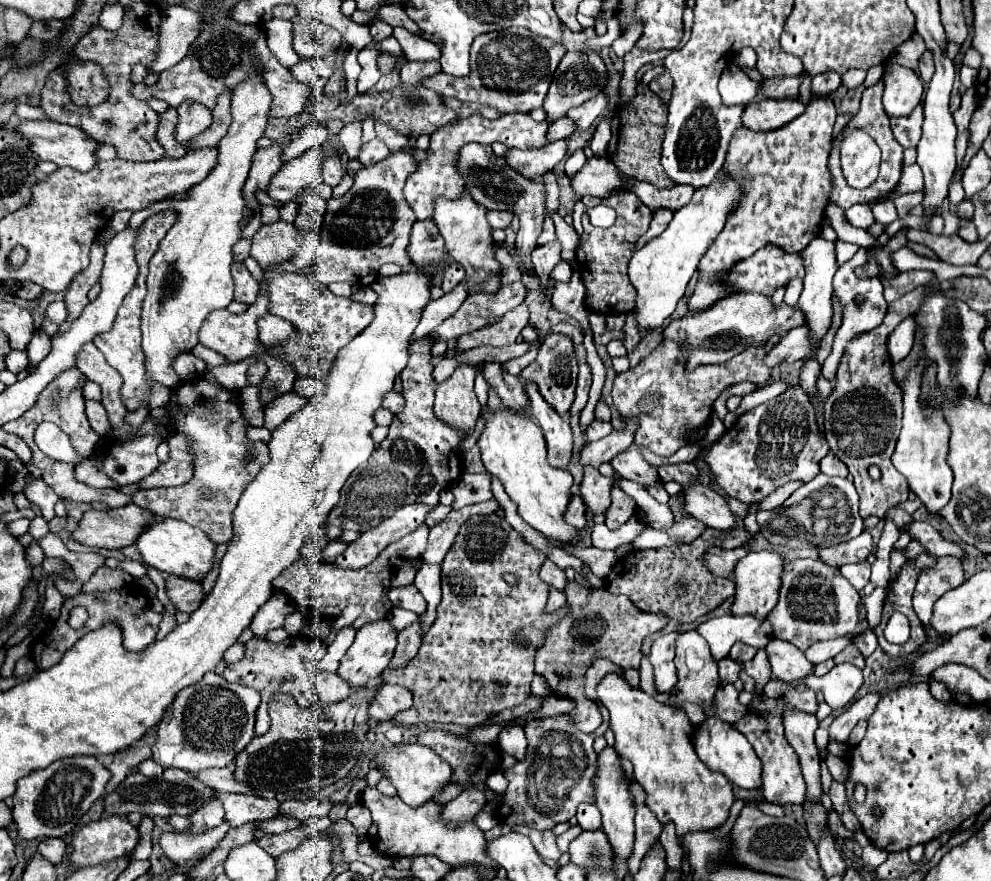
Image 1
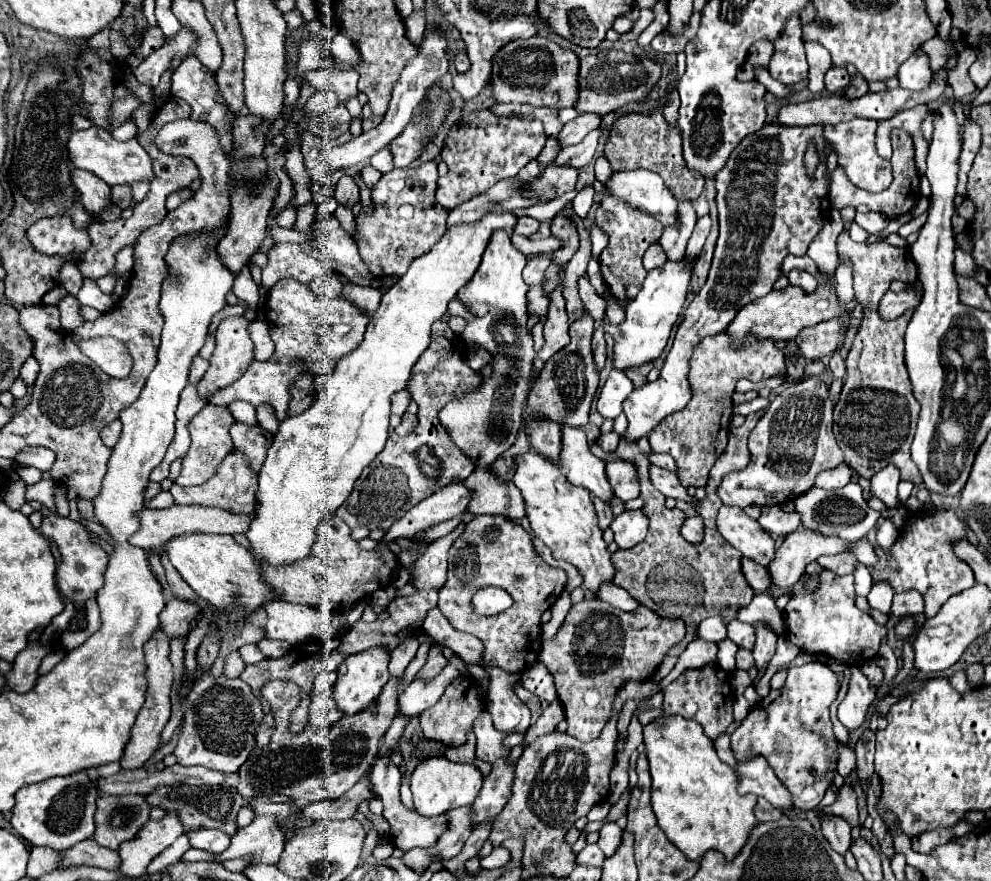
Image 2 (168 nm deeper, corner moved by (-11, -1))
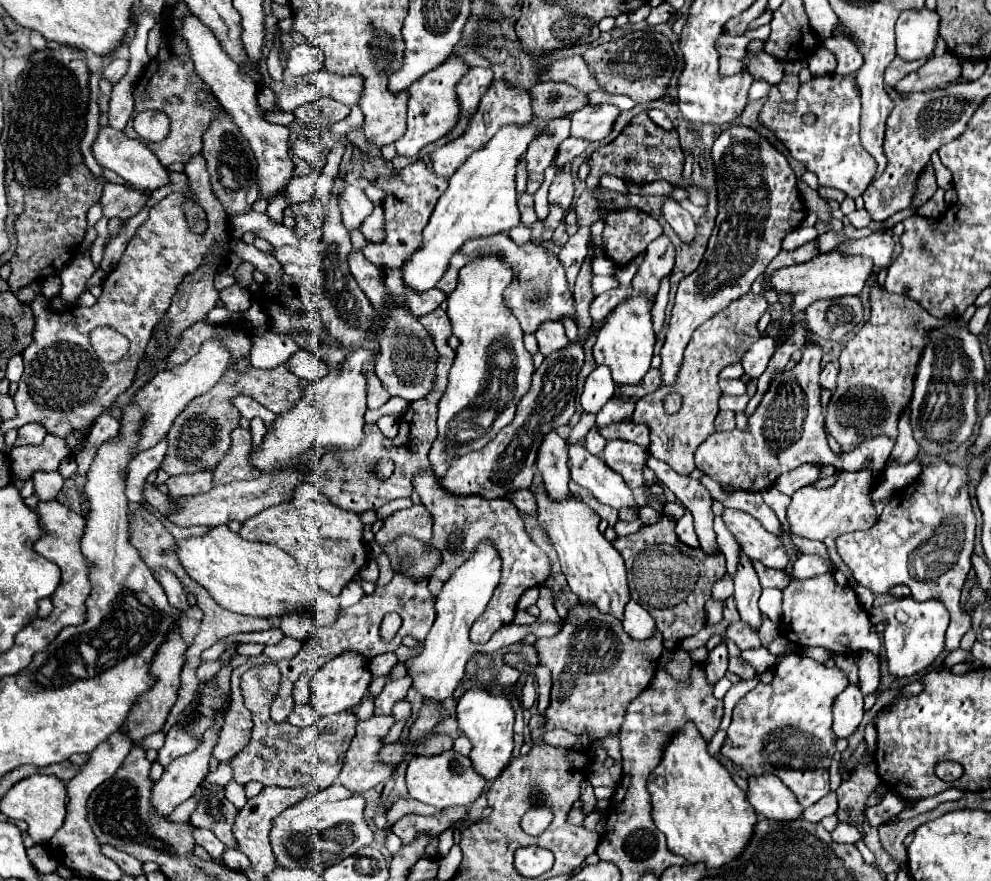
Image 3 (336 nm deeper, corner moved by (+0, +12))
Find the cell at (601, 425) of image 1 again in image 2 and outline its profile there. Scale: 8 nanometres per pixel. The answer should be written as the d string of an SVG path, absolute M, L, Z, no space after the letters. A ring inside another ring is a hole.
M611 431L611 433L603 433L603 435L597 439L597 443L601 445L601 449L603 449L605 453L613 453L613 451L617 449L619 435L617 435L615 431Z

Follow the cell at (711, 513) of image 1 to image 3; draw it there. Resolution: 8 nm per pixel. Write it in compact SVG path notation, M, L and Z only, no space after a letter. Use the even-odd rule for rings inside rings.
M724 508L722 512L726 528L734 534L740 550L752 558L760 560L764 566L784 570L788 564L786 548L780 544L778 536L770 534L754 516L742 510Z

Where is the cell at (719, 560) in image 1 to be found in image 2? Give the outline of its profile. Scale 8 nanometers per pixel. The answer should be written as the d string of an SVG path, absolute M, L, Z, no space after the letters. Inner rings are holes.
M743 559L743 573L755 593L765 593L767 589L771 589L771 575L767 575L767 569L761 567L759 563Z

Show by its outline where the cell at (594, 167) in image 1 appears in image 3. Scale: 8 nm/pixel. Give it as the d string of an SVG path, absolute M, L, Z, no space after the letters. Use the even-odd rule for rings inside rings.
M666 198L662 204L662 216L666 218L666 222L672 226L672 230L684 240L684 242L692 242L696 236L696 224L692 220L692 216L674 200L674 198Z

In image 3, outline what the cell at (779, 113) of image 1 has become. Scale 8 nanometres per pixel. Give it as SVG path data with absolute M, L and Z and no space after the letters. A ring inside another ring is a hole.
M950 52L940 56L940 58L930 58L922 68L916 72L906 74L894 90L900 94L908 92L926 92L926 90L936 90L948 82L954 82L960 78L960 62L956 56Z

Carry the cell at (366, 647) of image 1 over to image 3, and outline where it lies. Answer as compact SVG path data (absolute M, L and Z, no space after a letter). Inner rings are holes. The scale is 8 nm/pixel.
M346 652L340 654L336 658L332 658L332 662L326 662L314 676L312 680L312 694L310 694L310 704L314 706L318 716L330 716L336 712L342 712L346 708L352 708L356 704L360 704L364 692L368 690L372 682L372 674L368 670L368 660L362 658L360 654L354 652Z

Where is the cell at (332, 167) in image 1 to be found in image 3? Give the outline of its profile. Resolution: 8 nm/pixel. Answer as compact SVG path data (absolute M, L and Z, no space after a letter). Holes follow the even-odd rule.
M344 186L342 194L338 196L338 206L342 214L342 224L352 230L362 224L362 220L372 212L372 202L366 194L356 186Z

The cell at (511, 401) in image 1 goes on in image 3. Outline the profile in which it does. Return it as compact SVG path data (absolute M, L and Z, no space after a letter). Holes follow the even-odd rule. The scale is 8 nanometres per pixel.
M556 430L548 432L544 436L544 442L540 444L538 458L536 458L536 470L542 476L542 482L548 490L548 496L556 500L564 500L570 496L568 490L568 444L564 438L556 434Z

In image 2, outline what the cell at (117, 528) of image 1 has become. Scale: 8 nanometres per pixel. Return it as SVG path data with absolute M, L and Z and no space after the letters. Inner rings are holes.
M173 505L169 509L143 509L139 513L141 529L131 535L131 543L143 549L161 549L163 543L171 541L173 537L185 535L185 533L217 533L217 535L235 535L235 533L247 533L247 527L251 523L253 513L239 515L217 507L203 507L203 505Z

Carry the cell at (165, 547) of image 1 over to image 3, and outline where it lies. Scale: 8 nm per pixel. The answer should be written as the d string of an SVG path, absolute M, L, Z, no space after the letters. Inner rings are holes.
M228 526L210 528L202 536L182 538L176 544L174 554L184 566L186 574L194 578L208 594L226 610L246 616L280 616L288 610L310 610L316 626L326 626L340 614L338 598L324 594L306 582L306 574L296 566L296 560L276 546L248 542L232 532Z

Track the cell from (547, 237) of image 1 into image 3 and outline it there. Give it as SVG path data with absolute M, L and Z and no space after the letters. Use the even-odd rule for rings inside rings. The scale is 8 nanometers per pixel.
M570 164L562 168L562 174L558 174L550 186L548 202L558 204L562 210L568 210L574 200L574 178L570 174Z

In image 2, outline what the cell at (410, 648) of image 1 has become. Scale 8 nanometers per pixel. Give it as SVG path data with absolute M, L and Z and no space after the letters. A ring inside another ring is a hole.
M283 679L267 681L261 689L261 695L271 705L275 731L271 735L269 745L253 751L247 763L241 765L237 791L247 799L271 797L279 791L289 799L307 803L335 801L343 797L369 771L371 763L377 757L381 739L391 727L391 719L397 713L397 685L397 679L389 679L387 687L383 687L383 693L379 695L373 707L357 715L339 719L339 723L333 725L327 733L319 733L305 727L299 735L295 735L289 731L289 717L299 703L299 687Z

